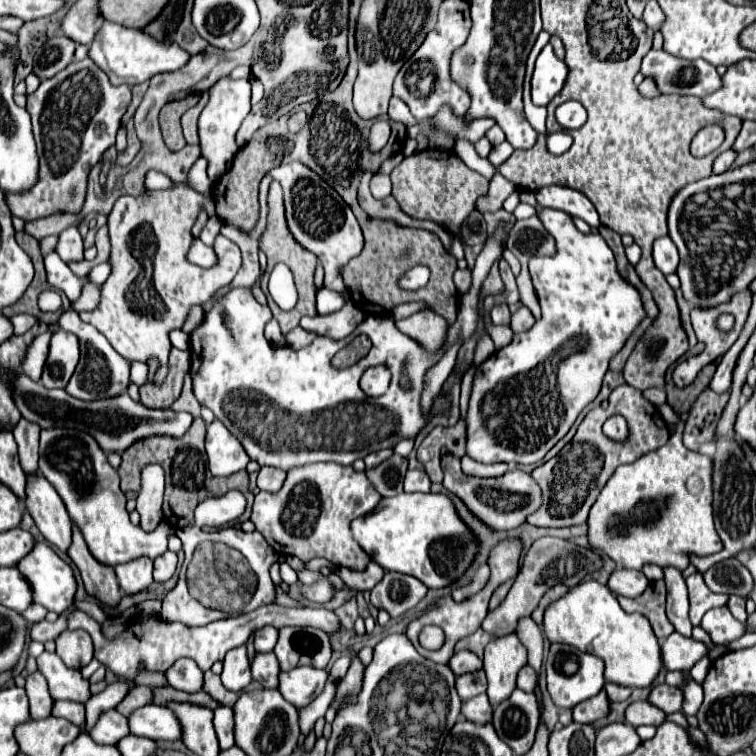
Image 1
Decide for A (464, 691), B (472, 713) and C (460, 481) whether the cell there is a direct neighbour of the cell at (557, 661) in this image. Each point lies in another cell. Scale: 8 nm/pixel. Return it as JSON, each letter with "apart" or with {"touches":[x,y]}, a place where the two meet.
{"A":"apart","B":"apart","C":"apart"}

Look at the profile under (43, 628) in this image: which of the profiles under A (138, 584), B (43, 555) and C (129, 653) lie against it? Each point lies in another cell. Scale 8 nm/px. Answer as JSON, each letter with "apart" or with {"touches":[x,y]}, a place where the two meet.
{"A":"apart","B":{"touches":[66,609]},"C":{"touches":[67,619]}}

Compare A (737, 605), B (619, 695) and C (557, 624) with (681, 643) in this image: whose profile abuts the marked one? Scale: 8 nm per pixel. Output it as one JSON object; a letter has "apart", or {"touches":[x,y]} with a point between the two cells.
{"A":"apart","B":"apart","C":{"touches":[660,655]}}

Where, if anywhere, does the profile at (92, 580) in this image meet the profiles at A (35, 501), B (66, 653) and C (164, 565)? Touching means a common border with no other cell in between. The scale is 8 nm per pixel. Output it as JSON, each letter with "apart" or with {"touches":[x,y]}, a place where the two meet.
{"A":{"touches":[71,538]},"B":"apart","C":"apart"}

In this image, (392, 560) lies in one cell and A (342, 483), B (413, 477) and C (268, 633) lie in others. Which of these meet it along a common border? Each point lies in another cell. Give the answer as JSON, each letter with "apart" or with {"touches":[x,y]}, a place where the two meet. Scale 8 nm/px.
{"A":{"touches":[352,533]},"B":{"touches":[417,492]},"C":"apart"}

